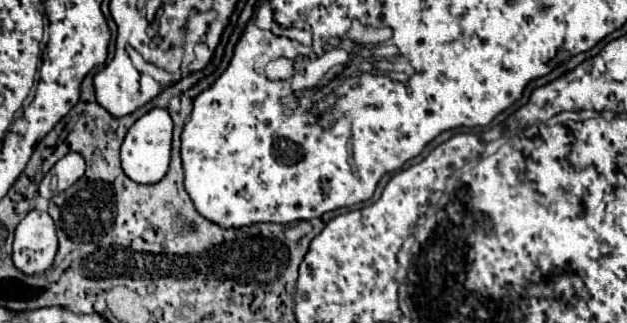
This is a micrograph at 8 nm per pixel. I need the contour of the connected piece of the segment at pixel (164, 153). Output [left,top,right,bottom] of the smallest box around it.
[121,109,173,185]

